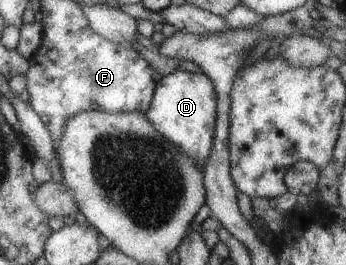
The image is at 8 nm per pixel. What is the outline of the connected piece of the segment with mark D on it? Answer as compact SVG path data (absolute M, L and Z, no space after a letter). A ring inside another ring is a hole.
M176 70L163 76L156 83L146 118L156 132L172 142L180 152L194 160L200 168L208 162L214 146L214 125L217 117L217 94L214 84L204 72Z

